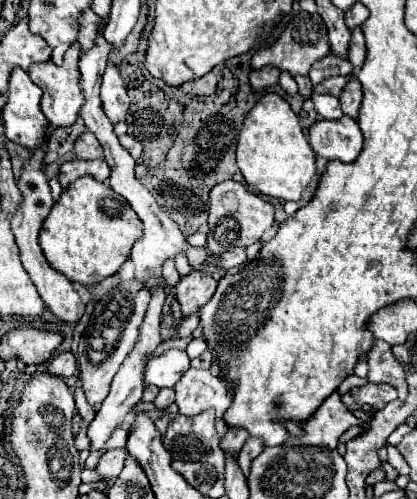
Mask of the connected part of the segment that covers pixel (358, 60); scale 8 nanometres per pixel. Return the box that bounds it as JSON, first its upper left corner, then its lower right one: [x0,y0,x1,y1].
[348,28,366,76]

